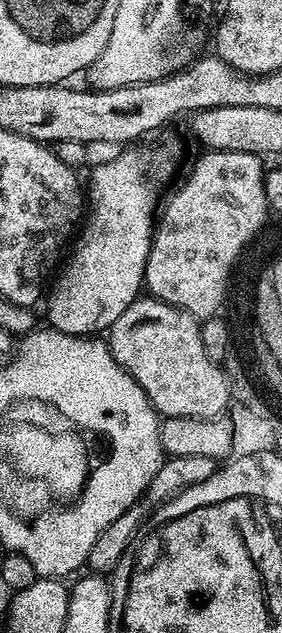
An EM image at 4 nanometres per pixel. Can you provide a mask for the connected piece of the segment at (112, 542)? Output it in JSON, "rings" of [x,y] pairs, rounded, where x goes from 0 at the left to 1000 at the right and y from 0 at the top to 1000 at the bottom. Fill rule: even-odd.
{"rings":[[[631,720],[585,727],[560,739],[546,758],[532,758],[518,776],[518,791],[479,793],[457,806],[433,809],[433,815],[418,815],[418,821],[404,821],[404,828],[390,828],[390,834],[376,834],[376,840],[362,840],[362,847],[348,847],[333,866],[319,866],[319,878],[305,889],[309,899],[358,910],[394,908],[397,899],[418,891],[418,885],[433,885],[433,878],[486,848],[489,839],[514,829],[532,812],[532,801],[564,799],[571,793],[613,787],[638,774],[674,771],[748,754],[770,742],[770,725],[745,720]],[[521,793],[528,793],[528,799],[521,799]]]}

